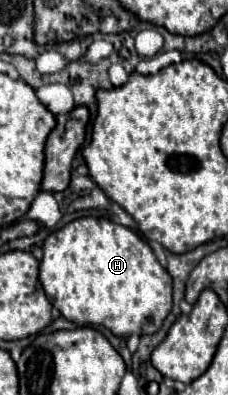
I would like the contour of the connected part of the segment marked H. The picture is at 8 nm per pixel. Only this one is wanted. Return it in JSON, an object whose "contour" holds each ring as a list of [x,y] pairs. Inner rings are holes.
{"contour":[[[79,218],[47,236],[43,244],[43,260],[39,264],[39,280],[51,304],[69,322],[83,326],[105,326],[115,336],[155,334],[171,312],[171,278],[157,262],[153,250],[133,230],[107,218]]]}

